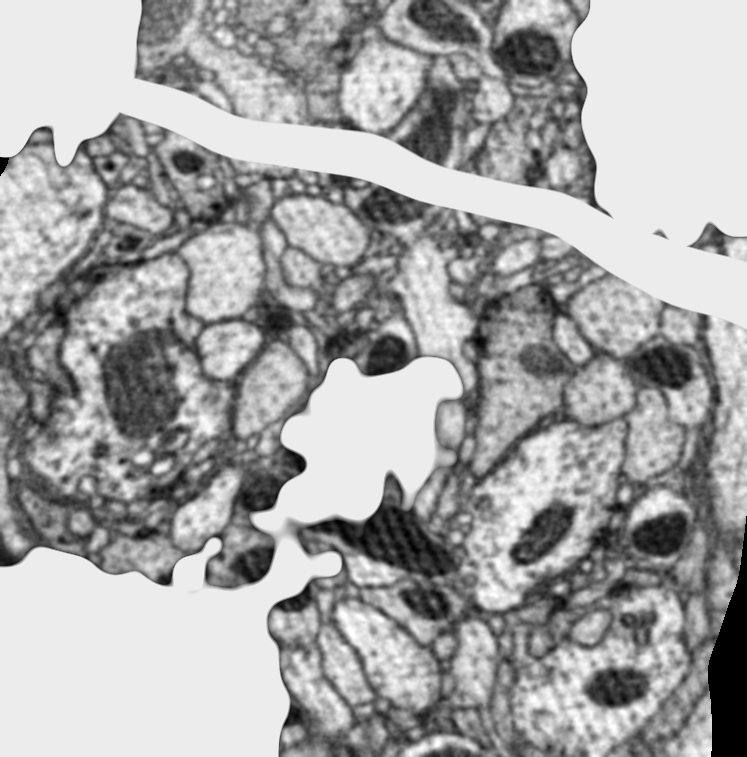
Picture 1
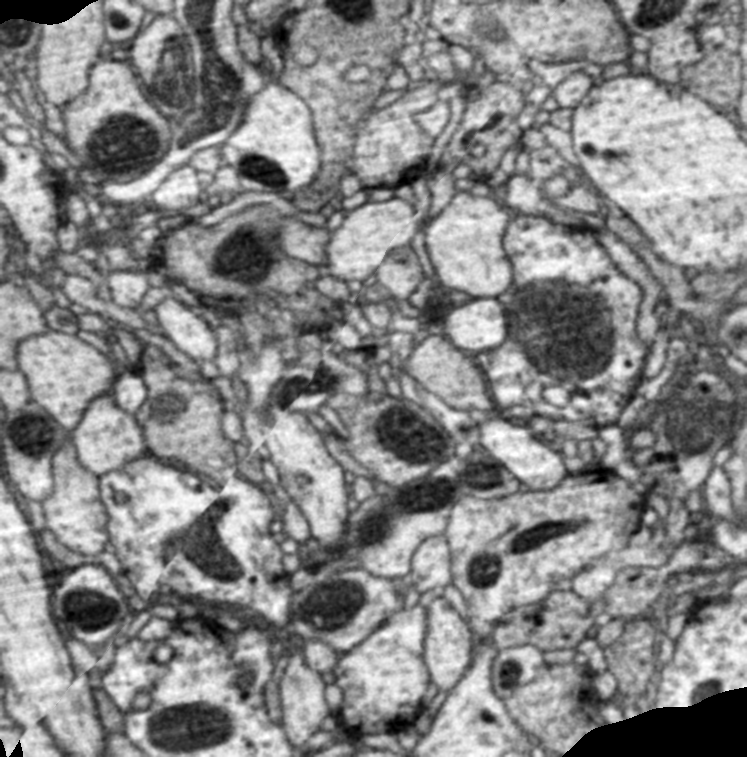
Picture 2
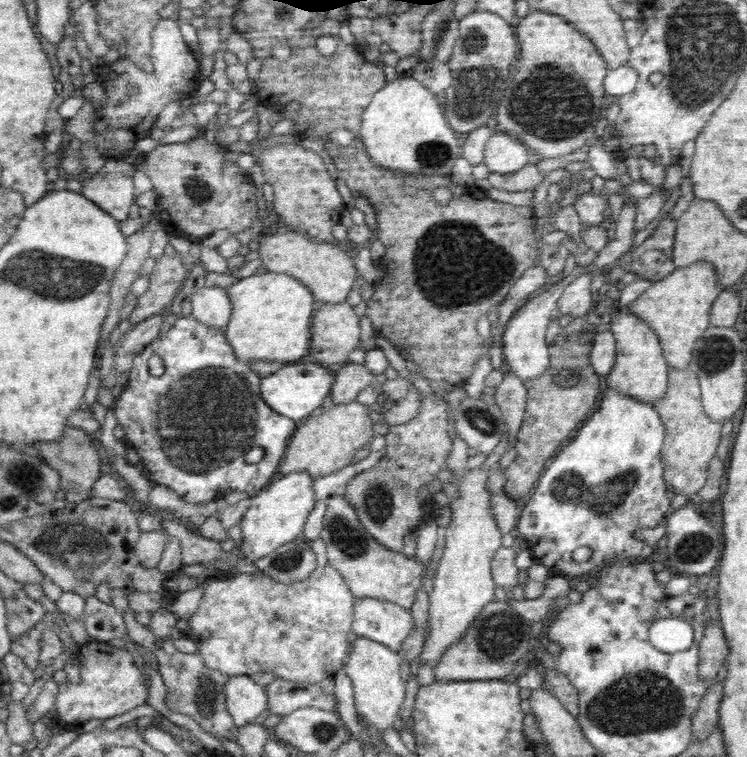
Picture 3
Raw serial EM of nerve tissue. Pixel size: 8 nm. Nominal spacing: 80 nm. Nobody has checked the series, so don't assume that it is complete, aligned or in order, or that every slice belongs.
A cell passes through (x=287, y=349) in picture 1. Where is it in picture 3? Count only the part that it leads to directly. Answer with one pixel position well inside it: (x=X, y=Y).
(x=324, y=444)

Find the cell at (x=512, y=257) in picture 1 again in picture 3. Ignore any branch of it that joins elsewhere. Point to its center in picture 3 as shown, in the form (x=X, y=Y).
(x=525, y=352)

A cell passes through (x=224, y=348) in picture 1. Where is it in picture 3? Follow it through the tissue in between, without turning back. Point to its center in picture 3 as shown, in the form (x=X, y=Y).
(x=292, y=393)

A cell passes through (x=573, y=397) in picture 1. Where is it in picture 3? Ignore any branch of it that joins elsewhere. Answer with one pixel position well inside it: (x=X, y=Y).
(x=640, y=373)

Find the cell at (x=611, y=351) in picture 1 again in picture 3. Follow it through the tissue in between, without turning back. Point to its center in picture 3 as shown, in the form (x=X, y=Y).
(x=676, y=306)

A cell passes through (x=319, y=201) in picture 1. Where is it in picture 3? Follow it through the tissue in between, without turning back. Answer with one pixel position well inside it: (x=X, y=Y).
(x=327, y=271)

